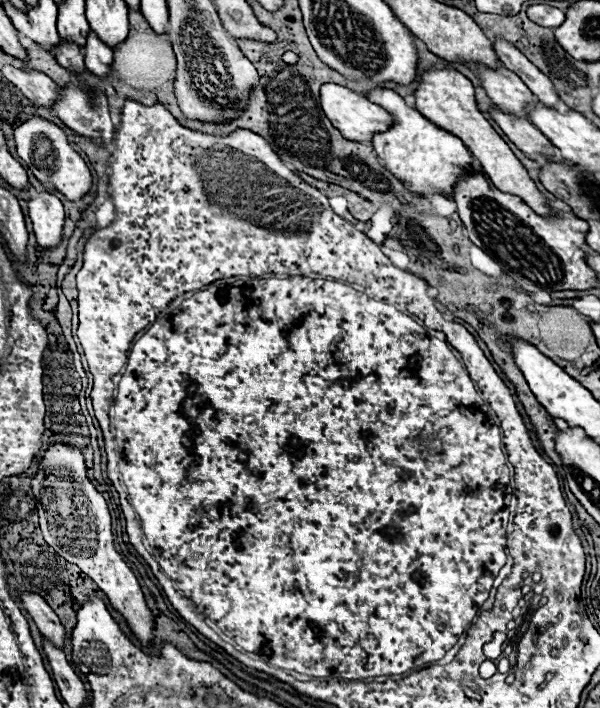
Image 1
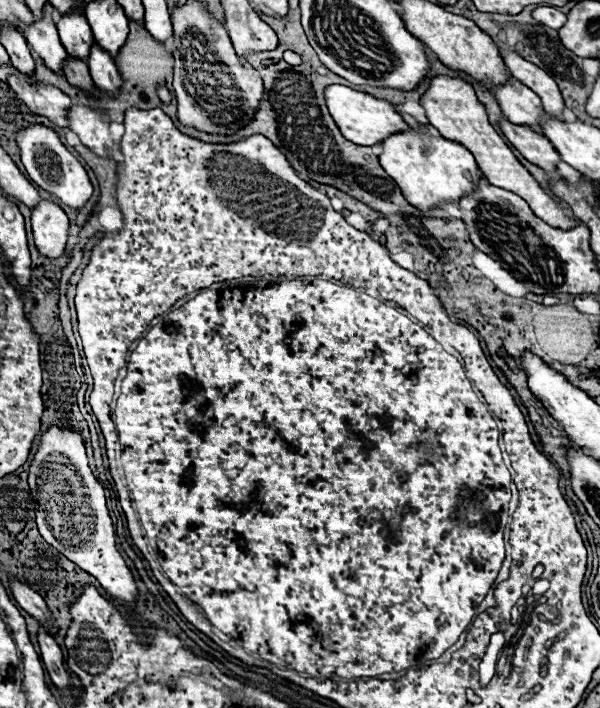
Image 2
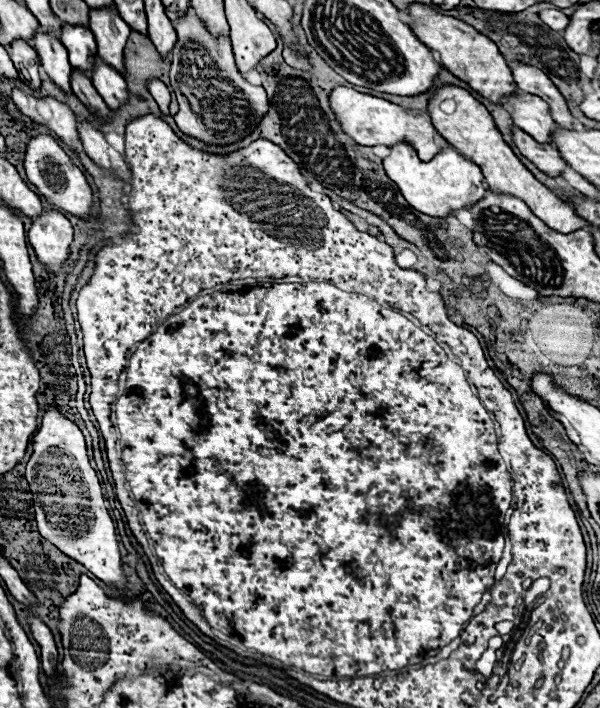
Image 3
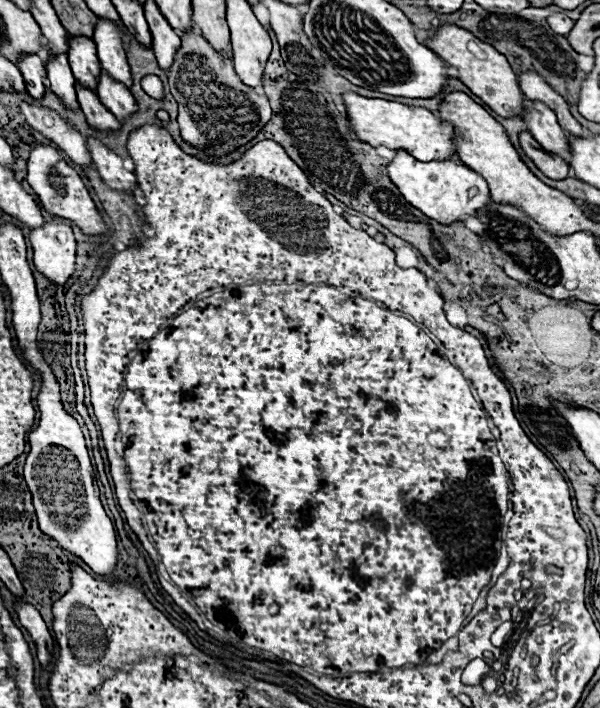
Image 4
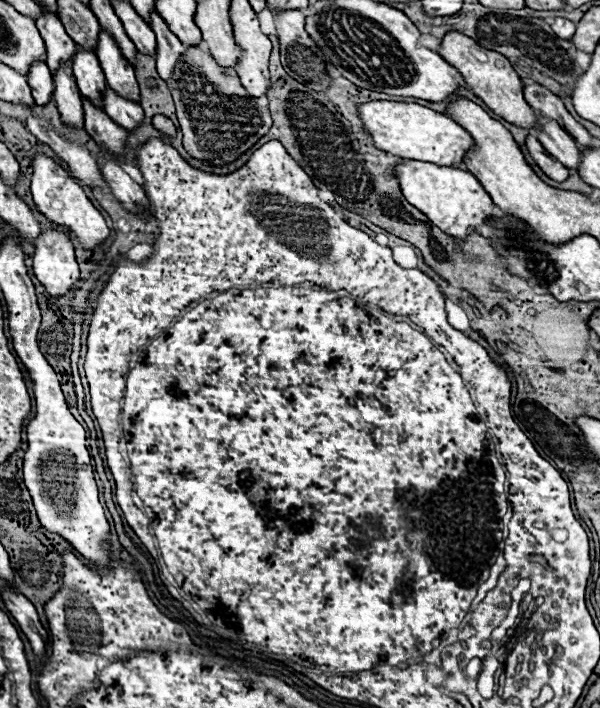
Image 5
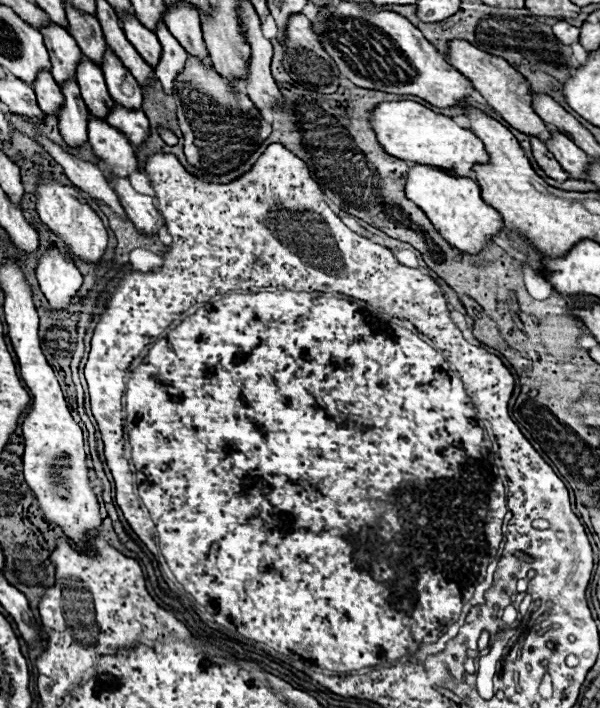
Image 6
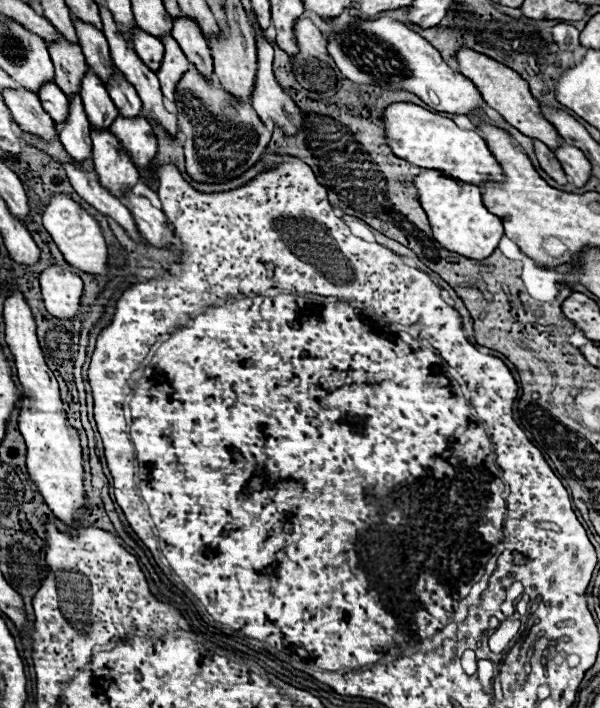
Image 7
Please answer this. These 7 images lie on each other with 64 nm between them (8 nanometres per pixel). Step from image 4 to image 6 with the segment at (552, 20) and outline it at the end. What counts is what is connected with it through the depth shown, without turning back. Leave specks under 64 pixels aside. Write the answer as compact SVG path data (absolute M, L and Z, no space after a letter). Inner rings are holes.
M560 20L560 22L556 22L556 24L552 26L552 30L554 30L556 38L558 38L562 44L574 44L574 42L578 42L580 28L576 28L576 26L568 24L566 20Z

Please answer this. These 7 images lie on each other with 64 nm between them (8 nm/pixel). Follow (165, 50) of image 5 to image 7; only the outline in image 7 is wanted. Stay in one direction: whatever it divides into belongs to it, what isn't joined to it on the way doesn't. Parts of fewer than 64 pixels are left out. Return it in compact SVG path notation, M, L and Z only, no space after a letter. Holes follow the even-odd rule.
M162 36L160 38L166 52L160 64L160 70L156 72L162 84L162 94L170 100L174 100L174 92L176 92L176 84L182 78L182 74L188 70L188 60L184 56L184 52L180 50L180 46L176 44L176 40L172 36Z

